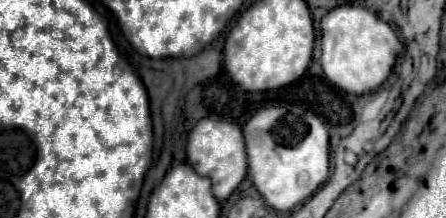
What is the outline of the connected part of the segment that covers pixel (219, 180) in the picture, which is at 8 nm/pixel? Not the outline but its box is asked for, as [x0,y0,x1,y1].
[187,118,247,200]

